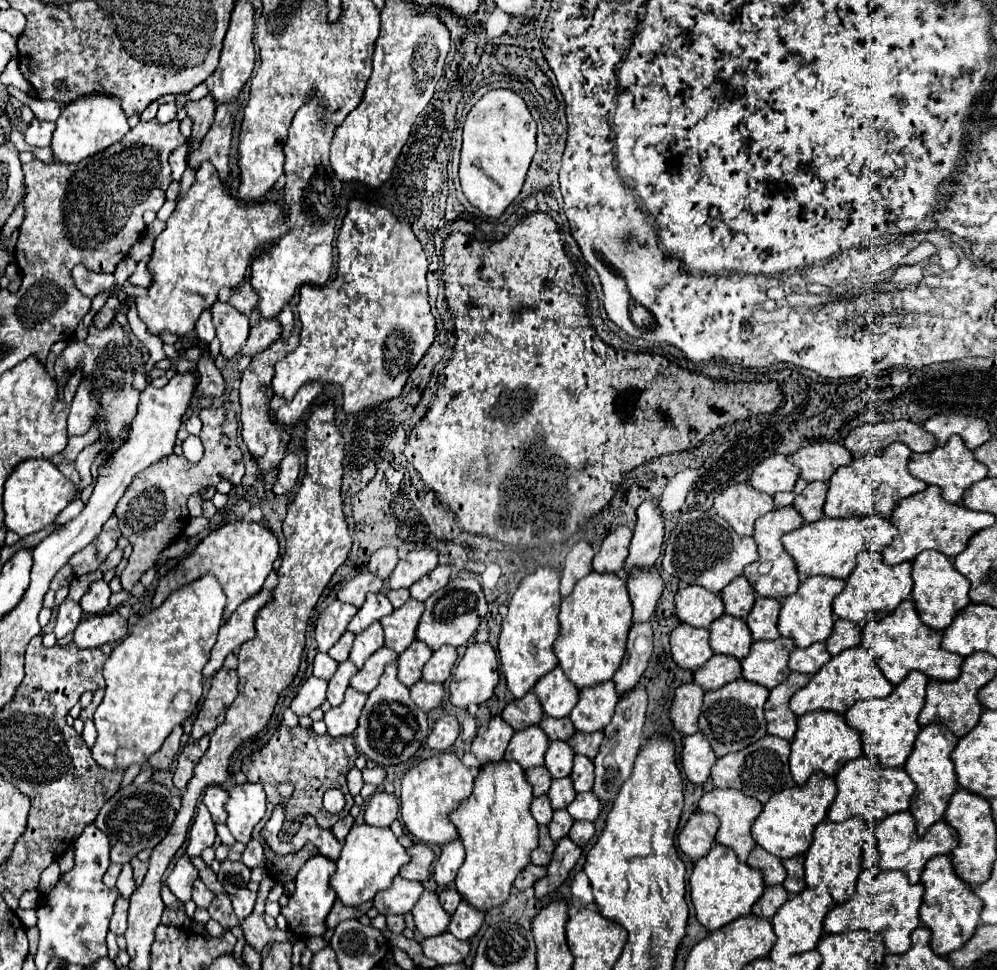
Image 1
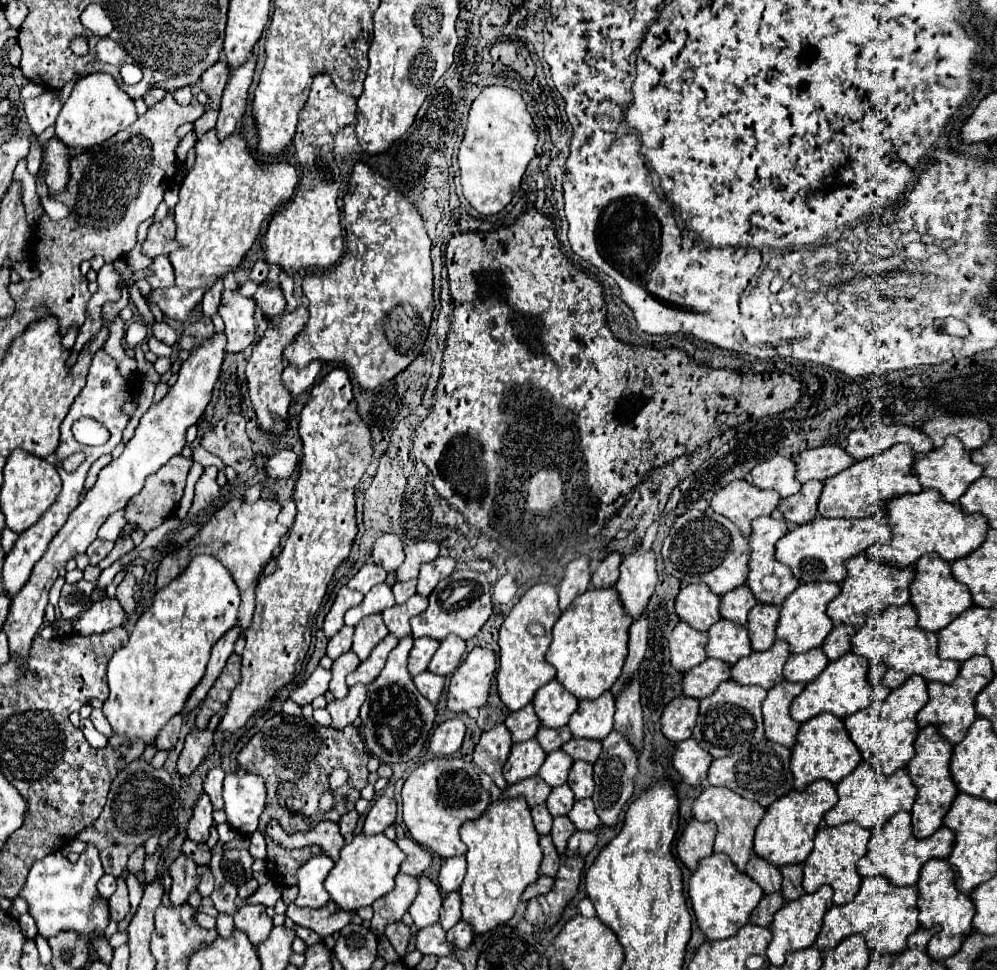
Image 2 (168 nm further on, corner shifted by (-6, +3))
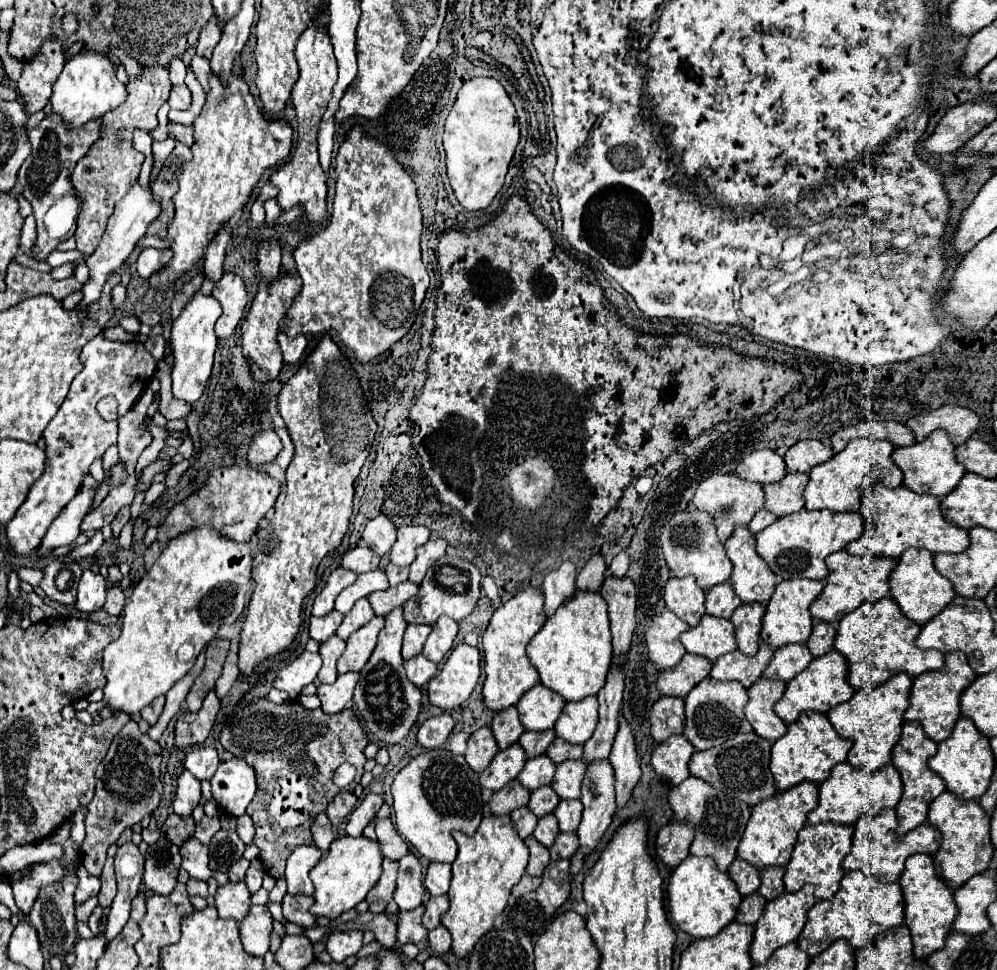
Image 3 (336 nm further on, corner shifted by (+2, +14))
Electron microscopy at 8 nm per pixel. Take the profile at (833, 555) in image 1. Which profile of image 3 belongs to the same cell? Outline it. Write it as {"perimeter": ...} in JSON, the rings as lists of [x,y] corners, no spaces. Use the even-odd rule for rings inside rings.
{"perimeter":[[[801,510],[783,518],[777,518],[771,526],[755,536],[755,550],[773,570],[777,580],[811,578],[823,580],[829,574],[825,558],[843,550],[849,542],[859,538],[865,530],[865,518],[861,512],[831,512],[831,510]]]}

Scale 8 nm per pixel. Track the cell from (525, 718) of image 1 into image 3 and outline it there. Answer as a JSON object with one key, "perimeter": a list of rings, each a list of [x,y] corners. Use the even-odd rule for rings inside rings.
{"perimeter":[[[511,706],[511,708],[501,710],[499,714],[495,714],[493,724],[491,724],[491,730],[493,730],[493,736],[497,740],[499,750],[505,750],[511,744],[515,744],[519,740],[519,736],[523,734],[523,726],[519,722],[517,708]]]}

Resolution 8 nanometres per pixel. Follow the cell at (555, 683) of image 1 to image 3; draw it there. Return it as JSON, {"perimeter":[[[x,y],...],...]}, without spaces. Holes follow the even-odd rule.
{"perimeter":[[[537,684],[519,700],[517,710],[519,710],[519,720],[525,730],[543,732],[555,726],[557,718],[561,716],[563,706],[565,706],[565,700],[561,700],[561,696]]]}

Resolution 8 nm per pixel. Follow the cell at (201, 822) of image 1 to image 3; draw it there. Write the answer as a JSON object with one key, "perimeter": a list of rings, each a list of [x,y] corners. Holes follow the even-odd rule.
{"perimeter":[[[183,770],[177,778],[177,790],[173,798],[173,812],[181,816],[191,816],[193,808],[201,800],[201,782],[189,770]]]}

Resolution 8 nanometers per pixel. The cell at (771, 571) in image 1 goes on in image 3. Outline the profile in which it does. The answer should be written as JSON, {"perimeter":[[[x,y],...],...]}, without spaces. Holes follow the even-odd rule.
{"perimeter":[[[737,526],[733,536],[725,542],[725,552],[733,562],[729,584],[743,602],[767,604],[775,592],[777,580],[769,566],[755,554],[755,536],[747,526]]]}

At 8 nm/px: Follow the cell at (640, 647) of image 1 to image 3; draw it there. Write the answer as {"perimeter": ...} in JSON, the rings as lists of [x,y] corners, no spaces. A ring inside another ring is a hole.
{"perimeter":[[[621,718],[619,732],[617,732],[609,760],[613,766],[613,774],[615,774],[617,808],[623,808],[631,800],[631,792],[641,778],[641,768],[639,768],[639,758],[635,752],[633,732],[631,732],[625,718]]]}

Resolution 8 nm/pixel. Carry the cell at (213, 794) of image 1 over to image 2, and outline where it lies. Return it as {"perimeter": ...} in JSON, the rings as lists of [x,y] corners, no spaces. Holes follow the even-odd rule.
{"perimeter":[[[211,769],[205,777],[205,793],[211,797],[211,803],[213,803],[213,809],[223,809],[223,797],[221,797],[221,789],[223,789],[223,777],[225,773],[221,769]]]}

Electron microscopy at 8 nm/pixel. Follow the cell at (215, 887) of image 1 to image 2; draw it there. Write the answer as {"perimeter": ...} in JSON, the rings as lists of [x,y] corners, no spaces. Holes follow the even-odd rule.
{"perimeter":[[[185,841],[183,843],[183,853],[193,859],[197,865],[209,865],[211,861],[211,851],[207,849],[205,843],[193,843],[193,841]]]}

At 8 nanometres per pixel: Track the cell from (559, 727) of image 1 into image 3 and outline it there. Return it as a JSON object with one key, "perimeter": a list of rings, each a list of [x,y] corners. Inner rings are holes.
{"perimeter":[[[543,730],[543,732],[523,732],[519,738],[519,746],[525,750],[527,758],[535,758],[545,754],[547,746],[553,742],[555,732],[553,730]]]}

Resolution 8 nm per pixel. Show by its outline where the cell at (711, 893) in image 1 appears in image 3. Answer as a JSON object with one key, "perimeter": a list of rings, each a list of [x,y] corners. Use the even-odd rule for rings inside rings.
{"perimeter":[[[689,856],[685,858],[671,874],[667,882],[667,906],[669,916],[691,938],[711,938],[719,934],[721,928],[725,928],[729,922],[733,922],[737,906],[741,902],[741,894],[729,880],[727,872],[719,872],[713,858],[697,858]]]}

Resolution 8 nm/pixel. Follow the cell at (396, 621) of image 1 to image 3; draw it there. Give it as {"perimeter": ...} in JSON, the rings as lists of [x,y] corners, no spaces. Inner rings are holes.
{"perimeter":[[[407,580],[407,582],[403,582],[403,586],[397,586],[397,588],[395,586],[389,586],[383,592],[369,594],[369,602],[371,602],[371,608],[373,608],[375,616],[385,616],[393,608],[403,606],[411,596],[417,594],[417,590],[419,590],[419,586]]]}

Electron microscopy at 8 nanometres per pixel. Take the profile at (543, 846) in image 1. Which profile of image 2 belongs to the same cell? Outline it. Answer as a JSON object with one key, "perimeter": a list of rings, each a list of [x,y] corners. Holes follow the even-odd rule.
{"perimeter":[[[551,835],[541,837],[541,849],[543,849],[543,861],[541,861],[541,873],[555,877],[559,869],[559,853],[551,841]]]}

